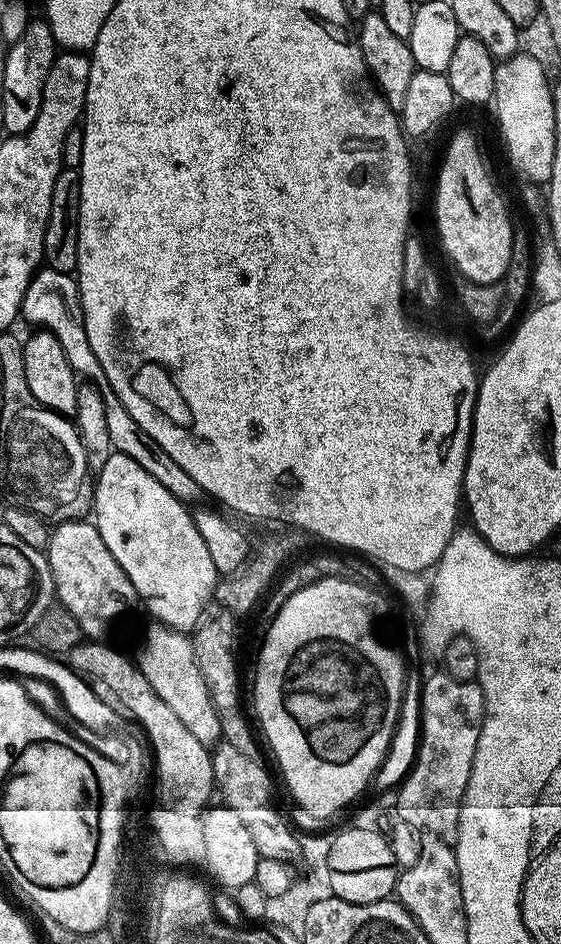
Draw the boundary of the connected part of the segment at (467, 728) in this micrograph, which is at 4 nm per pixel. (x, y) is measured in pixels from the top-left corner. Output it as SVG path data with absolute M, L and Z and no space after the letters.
M439 670L432 677L423 681L423 692L420 695L420 733L418 755L415 757L411 772L416 776L424 776L432 790L438 793L453 793L464 783L470 782L470 764L474 766L474 750L478 750L478 734L484 721L484 694L479 683L456 680L446 670Z

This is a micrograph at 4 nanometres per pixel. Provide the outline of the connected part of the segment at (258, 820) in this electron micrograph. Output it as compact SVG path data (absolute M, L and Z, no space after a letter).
M227 742L217 743L211 758L212 778L218 785L219 795L220 792L224 795L223 803L238 810L254 838L256 850L261 857L295 861L300 856L297 833L292 833L292 828L284 821L283 814L272 805L272 776L260 765L261 761L242 754L242 750Z

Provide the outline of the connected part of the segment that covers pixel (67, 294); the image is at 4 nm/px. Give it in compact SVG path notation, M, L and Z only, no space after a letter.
M47 266L41 267L33 276L30 286L26 290L20 311L23 319L26 318L30 323L36 324L32 326L45 332L52 332L54 338L58 338L58 342L62 342L62 350L66 350L66 358L70 362L72 371L76 373L77 377L83 378L100 391L102 402L106 406L106 426L110 430L110 442L113 449L134 458L134 462L138 462L138 466L142 466L142 470L146 470L146 474L150 474L155 480L162 482L162 486L166 486L166 490L170 490L170 494L174 494L174 498L183 500L185 505L195 505L197 503L195 500L201 499L202 496L198 482L194 482L194 478L190 478L190 474L186 474L186 470L182 470L182 466L178 466L178 462L174 462L174 458L170 458L170 454L163 452L158 446L158 442L154 442L154 438L150 438L150 434L146 434L146 430L142 430L142 426L138 426L138 422L134 422L134 418L130 418L130 410L126 410L126 406L122 406L122 402L118 398L118 394L114 394L98 358L94 358L94 350L90 350L90 338L86 338L84 311L80 305L80 289L75 279L69 273L59 272Z

